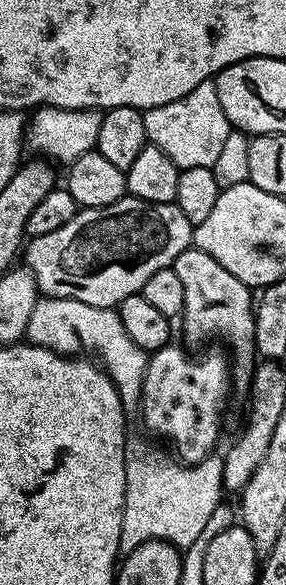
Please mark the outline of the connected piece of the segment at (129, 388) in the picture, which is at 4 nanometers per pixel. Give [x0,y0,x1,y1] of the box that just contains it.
[26,297,149,407]

